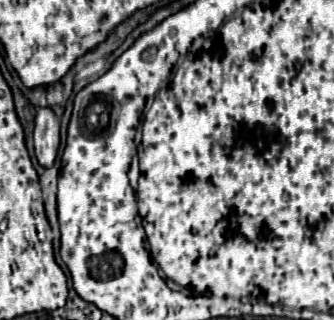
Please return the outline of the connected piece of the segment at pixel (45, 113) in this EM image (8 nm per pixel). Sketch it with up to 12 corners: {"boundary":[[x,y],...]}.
{"boundary":[[38,109],[34,151],[42,167],[52,167],[60,145],[58,117]]}

